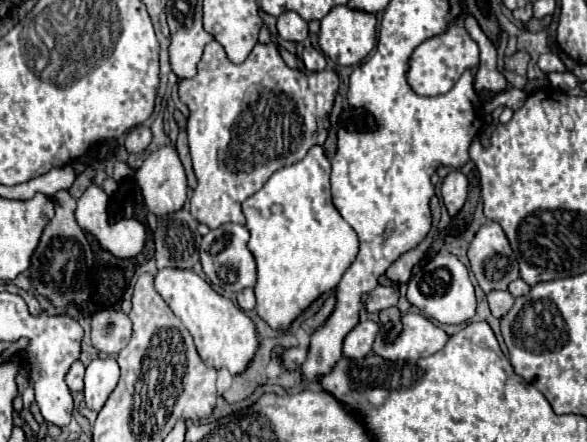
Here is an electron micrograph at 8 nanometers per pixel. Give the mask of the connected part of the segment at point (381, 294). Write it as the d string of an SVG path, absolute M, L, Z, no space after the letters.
M377 285L377 287L367 295L365 309L367 309L369 313L379 313L381 309L387 309L387 307L397 305L397 299L399 299L399 291L397 291L395 287Z

